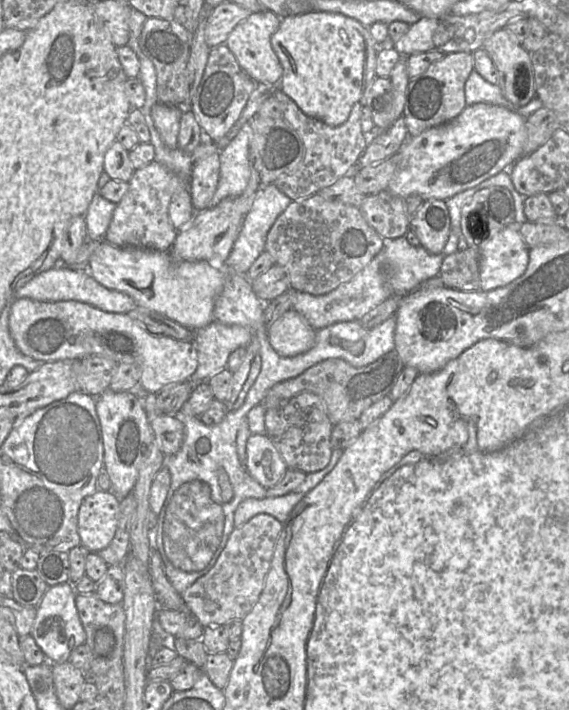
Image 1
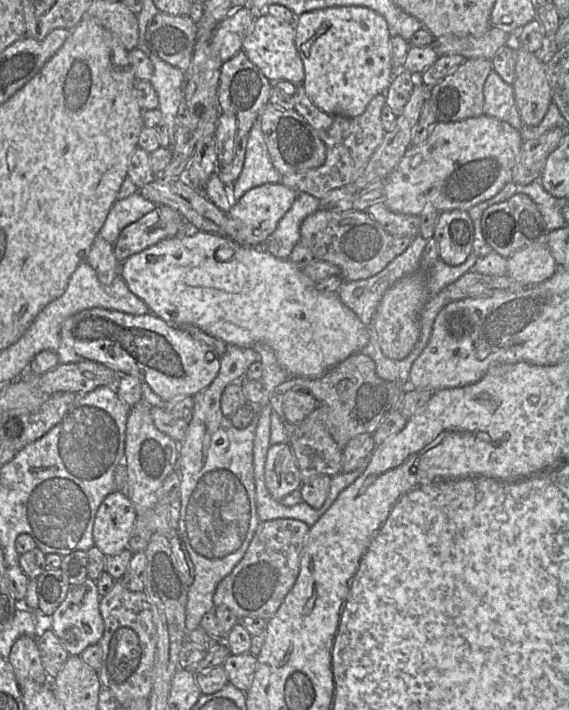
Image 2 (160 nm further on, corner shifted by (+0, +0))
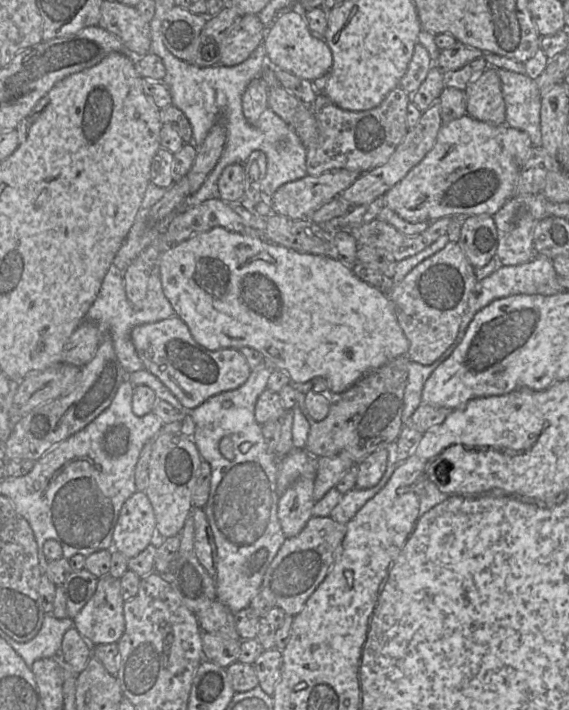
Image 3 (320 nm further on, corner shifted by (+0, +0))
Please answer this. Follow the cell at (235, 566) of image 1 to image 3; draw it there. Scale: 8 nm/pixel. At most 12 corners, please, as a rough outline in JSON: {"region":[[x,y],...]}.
{"region":[[344,523],[286,538],[258,596],[297,615],[342,553]]}

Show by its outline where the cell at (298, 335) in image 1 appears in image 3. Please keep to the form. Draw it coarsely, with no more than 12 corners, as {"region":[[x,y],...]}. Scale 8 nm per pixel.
{"region":[[214,227],[163,252],[209,350],[340,393],[406,357],[388,294]]}

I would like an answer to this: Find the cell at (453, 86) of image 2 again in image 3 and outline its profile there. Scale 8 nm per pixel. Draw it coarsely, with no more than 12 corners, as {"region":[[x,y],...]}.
{"region":[[497,68],[477,74],[464,90],[466,115],[506,125]]}

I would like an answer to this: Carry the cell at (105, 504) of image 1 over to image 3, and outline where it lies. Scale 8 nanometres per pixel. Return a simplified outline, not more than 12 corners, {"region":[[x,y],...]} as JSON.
{"region":[[145,492],[123,504],[113,548],[128,559],[157,539]]}

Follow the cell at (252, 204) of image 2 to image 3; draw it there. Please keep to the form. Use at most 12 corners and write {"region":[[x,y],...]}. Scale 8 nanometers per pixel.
{"region":[[347,169],[307,175],[268,201],[276,215],[306,219],[360,175]]}

